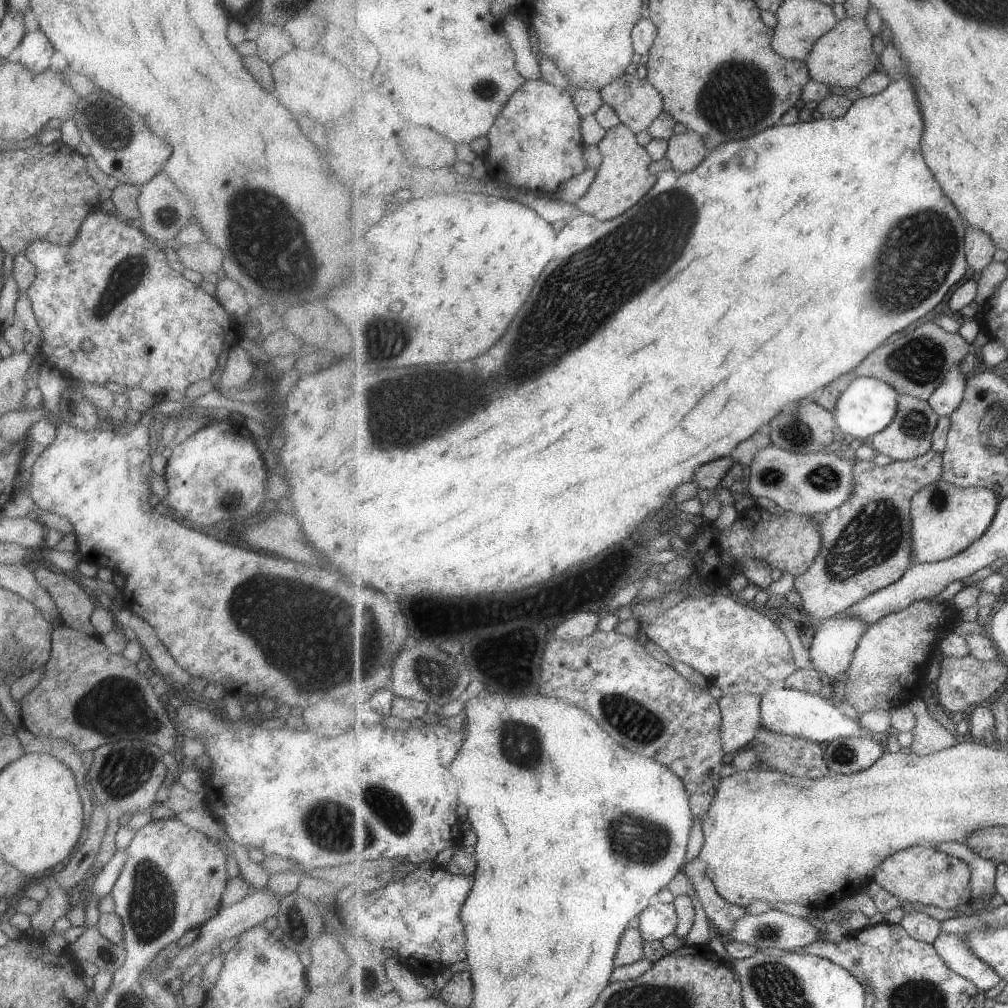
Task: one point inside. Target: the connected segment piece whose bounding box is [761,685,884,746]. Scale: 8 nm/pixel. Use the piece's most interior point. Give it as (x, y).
(813, 716)

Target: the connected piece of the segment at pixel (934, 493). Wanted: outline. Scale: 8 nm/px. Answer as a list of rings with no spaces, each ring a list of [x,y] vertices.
[[[942,479],[913,500],[915,564],[951,559],[969,549],[993,525],[1001,498],[993,488],[963,487]]]

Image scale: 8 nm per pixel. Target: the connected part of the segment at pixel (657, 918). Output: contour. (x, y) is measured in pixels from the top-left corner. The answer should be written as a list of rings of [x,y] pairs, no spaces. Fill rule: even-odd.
[[[654,901],[640,916],[639,928],[646,941],[661,941],[675,934],[679,927],[679,910],[675,903]]]

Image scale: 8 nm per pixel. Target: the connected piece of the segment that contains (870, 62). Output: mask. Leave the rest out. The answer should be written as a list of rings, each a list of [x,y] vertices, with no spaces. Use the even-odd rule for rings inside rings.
[[[846,17],[828,34],[825,34],[807,58],[814,81],[834,89],[858,88],[874,71],[881,68],[880,56],[874,50],[874,32],[865,18]]]

